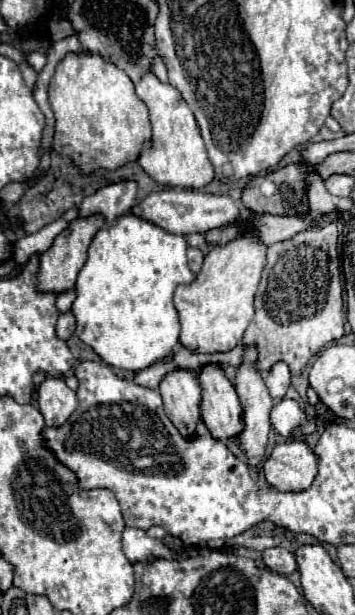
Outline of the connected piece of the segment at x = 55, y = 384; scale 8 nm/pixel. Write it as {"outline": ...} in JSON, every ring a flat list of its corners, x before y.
{"outline":[[48,378,38,388,38,406,46,426,60,426,78,408,78,398,62,378]]}

